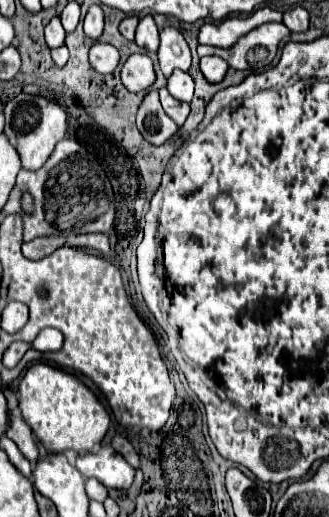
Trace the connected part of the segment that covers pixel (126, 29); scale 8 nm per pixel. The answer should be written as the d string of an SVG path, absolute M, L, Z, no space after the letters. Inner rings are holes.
M128 16L120 22L120 34L126 38L126 40L134 40L134 32L136 32L136 26L138 26L138 16Z

